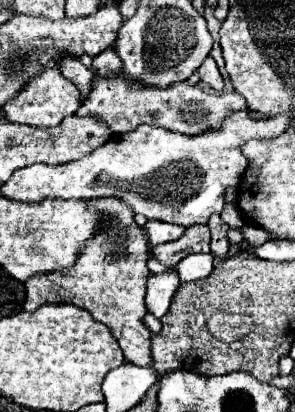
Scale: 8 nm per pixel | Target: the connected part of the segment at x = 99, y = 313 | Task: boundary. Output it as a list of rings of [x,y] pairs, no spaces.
[[[100,198],[100,200],[90,200],[92,204],[100,206],[104,212],[108,212],[108,218],[112,218],[112,222],[108,222],[108,228],[102,228],[92,240],[86,242],[86,246],[80,250],[80,256],[76,260],[76,264],[70,270],[60,270],[60,272],[52,272],[52,274],[40,274],[34,276],[26,282],[26,304],[24,310],[38,310],[44,304],[76,304],[78,308],[88,310],[96,322],[108,326],[108,330],[114,334],[114,338],[118,340],[124,356],[128,362],[138,364],[138,366],[152,366],[152,358],[150,358],[150,330],[142,324],[142,318],[146,314],[146,304],[144,304],[144,296],[146,296],[146,280],[148,280],[148,244],[146,244],[146,236],[144,230],[134,222],[134,212],[128,204],[114,200],[114,198]]]

